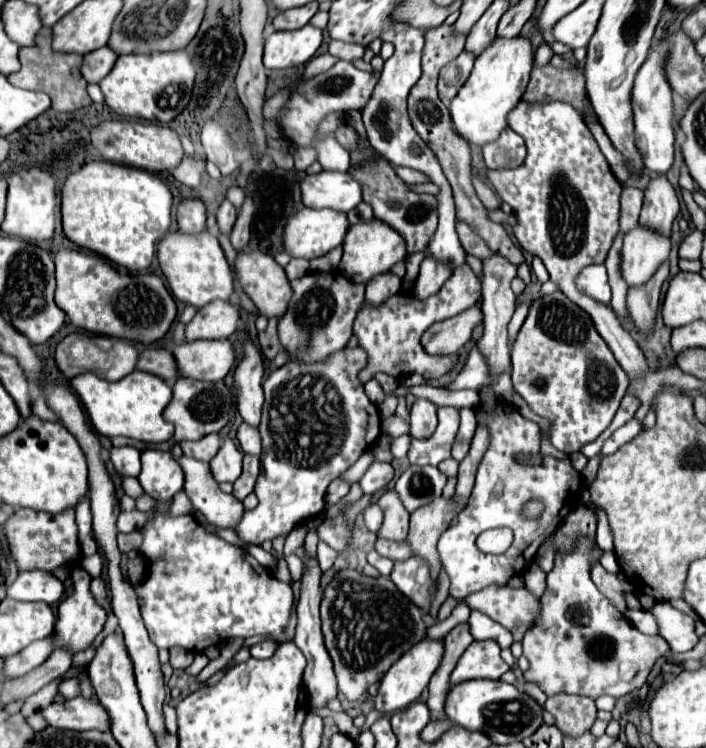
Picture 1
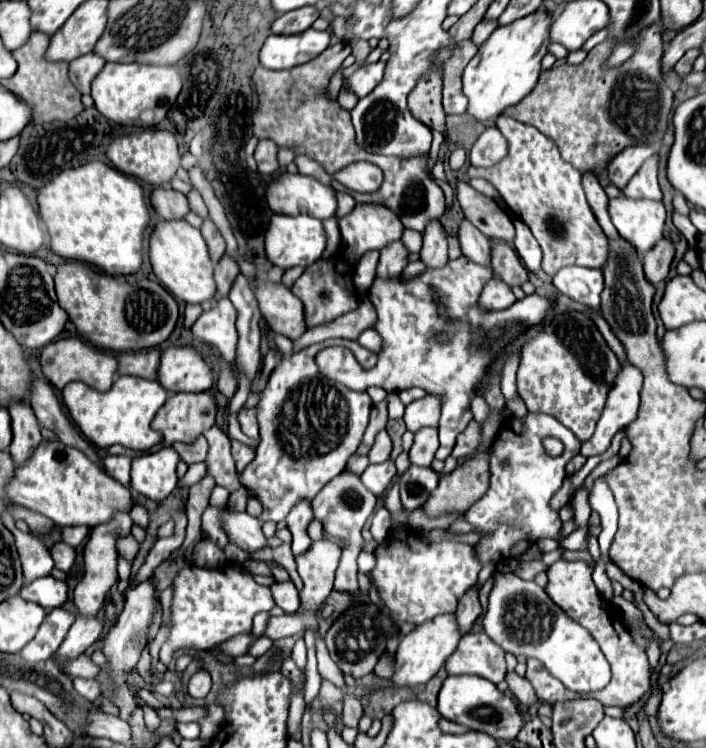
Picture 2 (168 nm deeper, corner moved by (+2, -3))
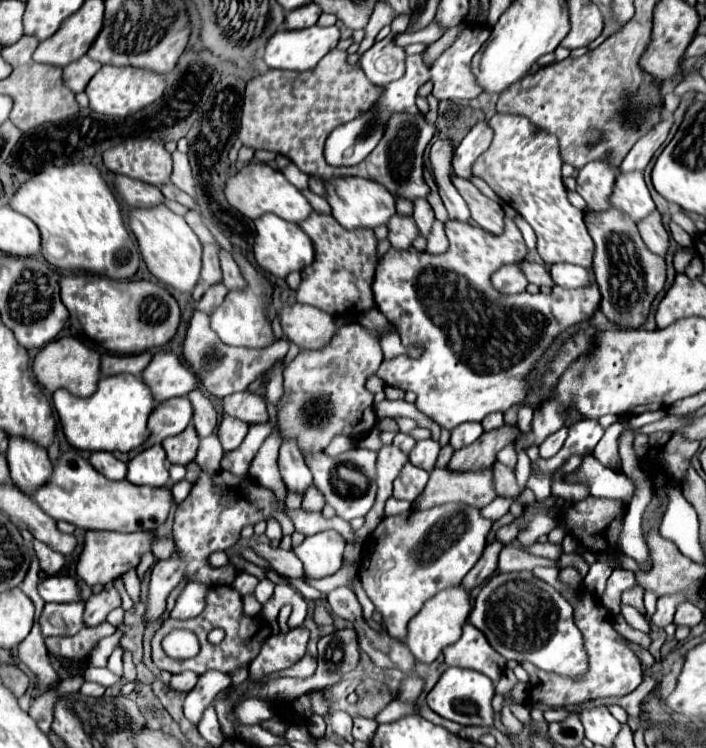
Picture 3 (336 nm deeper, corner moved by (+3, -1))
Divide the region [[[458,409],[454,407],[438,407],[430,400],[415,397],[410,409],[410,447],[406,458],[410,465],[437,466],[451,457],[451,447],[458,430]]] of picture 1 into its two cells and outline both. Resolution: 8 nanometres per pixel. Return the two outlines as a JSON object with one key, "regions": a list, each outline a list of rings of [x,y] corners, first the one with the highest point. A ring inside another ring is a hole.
{"regions":[[[[415,397],[415,402],[410,409],[409,435],[417,439],[431,436],[438,424],[437,408],[438,406],[430,400]]],[[[454,407],[437,408],[438,424],[431,436],[410,438],[406,458],[410,465],[437,466],[451,457],[451,447],[458,430],[458,409]]]]}

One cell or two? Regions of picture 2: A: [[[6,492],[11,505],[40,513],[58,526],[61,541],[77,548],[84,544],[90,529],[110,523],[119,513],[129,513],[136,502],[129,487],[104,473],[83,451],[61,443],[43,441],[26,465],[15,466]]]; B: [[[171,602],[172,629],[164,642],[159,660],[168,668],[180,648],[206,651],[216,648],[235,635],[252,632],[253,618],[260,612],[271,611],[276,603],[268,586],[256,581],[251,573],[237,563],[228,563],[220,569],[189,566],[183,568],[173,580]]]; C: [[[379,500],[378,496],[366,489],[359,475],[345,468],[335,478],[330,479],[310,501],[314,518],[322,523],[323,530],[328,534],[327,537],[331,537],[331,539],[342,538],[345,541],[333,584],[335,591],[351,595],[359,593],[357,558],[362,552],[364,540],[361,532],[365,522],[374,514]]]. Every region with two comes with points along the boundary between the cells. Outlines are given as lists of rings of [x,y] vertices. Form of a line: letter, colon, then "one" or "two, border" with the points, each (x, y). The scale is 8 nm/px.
A: two, border (58, 527), (82, 524), (89, 530)
B: one
C: one

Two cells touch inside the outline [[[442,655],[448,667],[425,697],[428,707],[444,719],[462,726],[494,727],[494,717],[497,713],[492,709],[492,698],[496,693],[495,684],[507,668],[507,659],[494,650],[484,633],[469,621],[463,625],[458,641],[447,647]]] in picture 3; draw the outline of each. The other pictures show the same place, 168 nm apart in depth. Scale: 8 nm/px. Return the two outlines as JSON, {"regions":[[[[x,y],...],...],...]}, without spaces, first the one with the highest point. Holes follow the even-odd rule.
{"regions":[[[[466,622],[458,641],[442,654],[445,665],[461,669],[473,669],[498,683],[506,667],[507,659],[494,650],[482,631]]],[[[447,667],[436,686],[425,697],[425,702],[434,713],[462,726],[494,727],[497,713],[492,709],[492,698],[495,693],[495,683],[486,675],[473,669]]]]}

